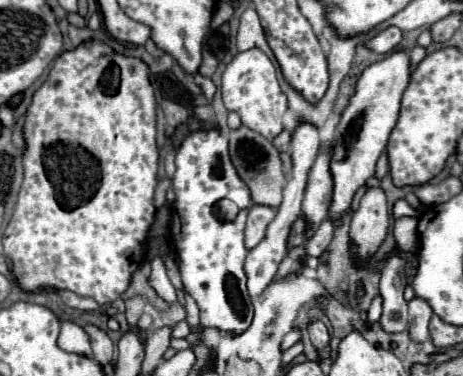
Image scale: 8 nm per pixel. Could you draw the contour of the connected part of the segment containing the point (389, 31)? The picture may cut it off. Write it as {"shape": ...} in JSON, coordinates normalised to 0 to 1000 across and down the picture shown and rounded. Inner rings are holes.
{"shape":[[[836,72],[832,82],[823,82],[806,104],[797,104],[788,114],[788,125],[810,136],[810,141],[840,141],[840,136],[849,136],[862,120],[862,109],[866,109],[866,77]]]}

